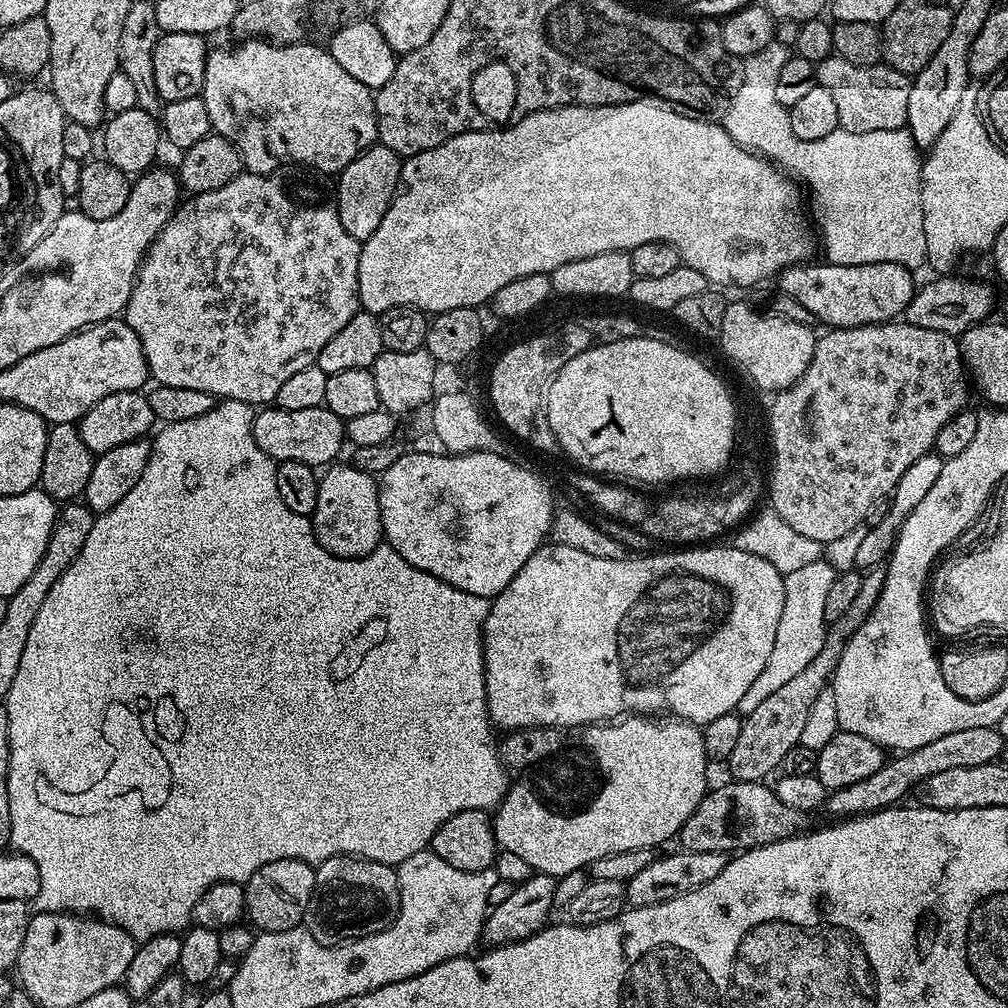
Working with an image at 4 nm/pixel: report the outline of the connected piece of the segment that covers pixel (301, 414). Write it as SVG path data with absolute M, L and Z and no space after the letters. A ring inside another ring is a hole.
M264 406L253 415L252 433L254 442L272 460L289 460L313 466L328 466L337 459L340 447L346 444L346 424L338 414L326 407L314 410L282 410Z

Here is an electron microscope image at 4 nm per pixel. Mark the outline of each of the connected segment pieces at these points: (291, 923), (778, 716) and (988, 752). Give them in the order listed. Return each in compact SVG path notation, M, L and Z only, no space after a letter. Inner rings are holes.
M278 858L278 862L266 862L244 884L244 910L253 929L260 932L277 932L301 927L305 923L310 906L310 898L316 885L316 869L311 864L294 858Z
M877 566L869 569L861 577L857 597L850 602L846 614L831 621L823 646L819 648L818 654L811 660L810 665L806 666L797 677L790 678L781 689L770 694L757 709L751 711L750 715L743 717L742 731L726 761L733 779L756 783L767 779L766 776L770 772L775 773L779 769L783 755L800 743L802 731L806 728L806 721L814 702L818 700L822 690L829 685L849 638L861 628L862 622L877 605L884 585L885 567Z
M969 726L966 730L954 730L950 734L946 734L943 738L938 738L934 742L926 742L926 746L918 746L909 752L901 752L885 759L884 765L878 770L874 770L874 774L870 774L870 778L861 778L860 781L854 782L850 786L842 786L841 788L831 789L827 793L823 811L829 812L832 818L854 818L857 816L867 816L870 812L881 812L884 808L891 808L899 805L904 795L911 793L922 782L922 778L931 778L934 774L938 774L945 770L955 770L965 768L965 766L986 766L987 764L997 763L1001 759L1000 754L1004 750L1006 737L1000 733L999 727L996 726Z

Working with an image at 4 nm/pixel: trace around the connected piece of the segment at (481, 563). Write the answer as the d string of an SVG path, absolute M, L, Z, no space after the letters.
M405 451L404 455L379 477L380 513L383 539L410 566L434 574L442 582L466 594L495 598L526 566L530 554L545 543L552 531L552 492L536 472L519 468L512 460L499 456L499 451L465 452L437 456Z

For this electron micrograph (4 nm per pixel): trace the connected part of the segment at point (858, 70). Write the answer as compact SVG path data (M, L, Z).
M833 54L816 65L816 83L833 96L838 122L846 131L892 131L907 125L912 81L883 62L874 66L853 66L846 58Z

